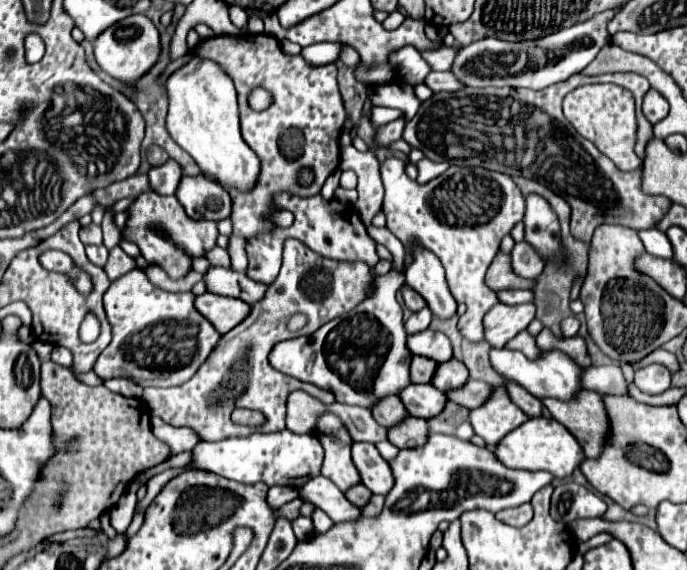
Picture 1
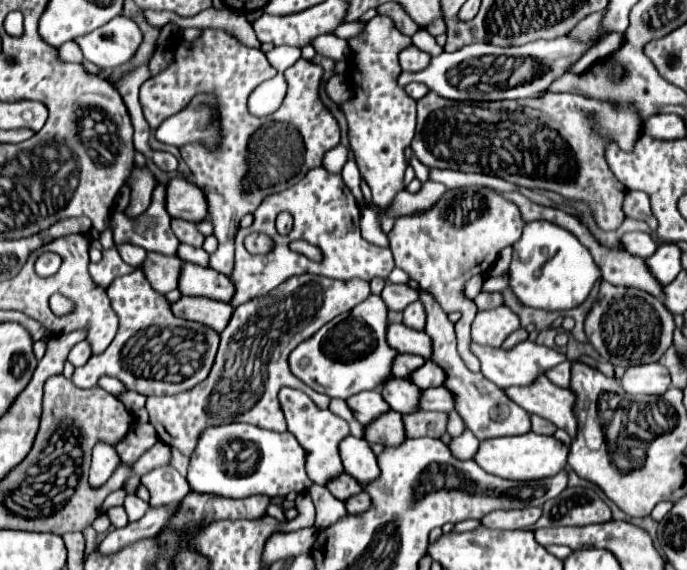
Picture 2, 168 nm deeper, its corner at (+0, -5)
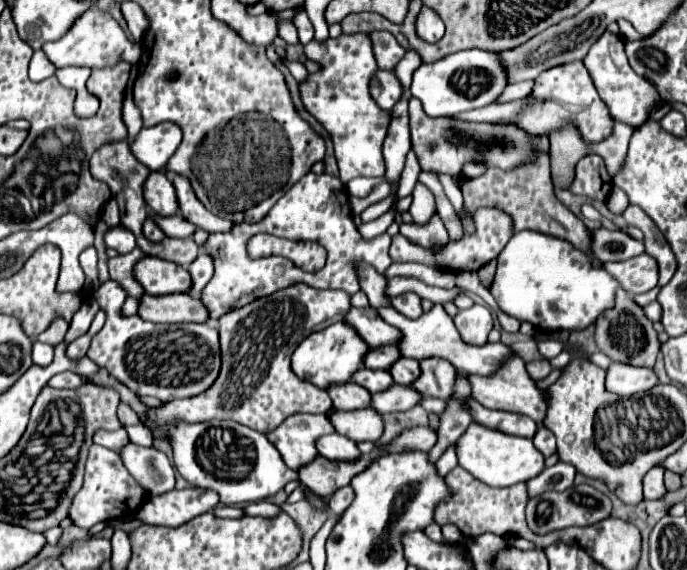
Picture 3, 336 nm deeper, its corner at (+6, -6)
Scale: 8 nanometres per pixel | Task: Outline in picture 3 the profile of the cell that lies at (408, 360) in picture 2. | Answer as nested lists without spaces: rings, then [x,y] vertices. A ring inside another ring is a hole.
[[[378,346],[378,348],[368,350],[362,364],[374,370],[388,370],[392,362],[396,362],[396,358],[400,358],[400,352],[394,346]]]

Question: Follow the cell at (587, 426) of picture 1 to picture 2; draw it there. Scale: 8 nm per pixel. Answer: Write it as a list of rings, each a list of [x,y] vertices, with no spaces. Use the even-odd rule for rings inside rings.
[[[538,377],[534,385],[506,389],[506,395],[528,413],[536,413],[552,421],[556,427],[564,429],[572,439],[576,439],[578,419],[574,415],[574,391],[556,387],[548,381],[548,377]]]

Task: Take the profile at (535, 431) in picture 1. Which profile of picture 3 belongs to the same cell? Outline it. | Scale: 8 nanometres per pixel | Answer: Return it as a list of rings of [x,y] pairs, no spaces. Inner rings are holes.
[[[478,422],[468,426],[468,430],[458,438],[456,456],[458,464],[466,472],[470,472],[476,480],[492,488],[506,488],[518,482],[528,482],[544,470],[544,456],[534,448],[534,444],[528,438],[508,436],[500,430],[486,428]]]

